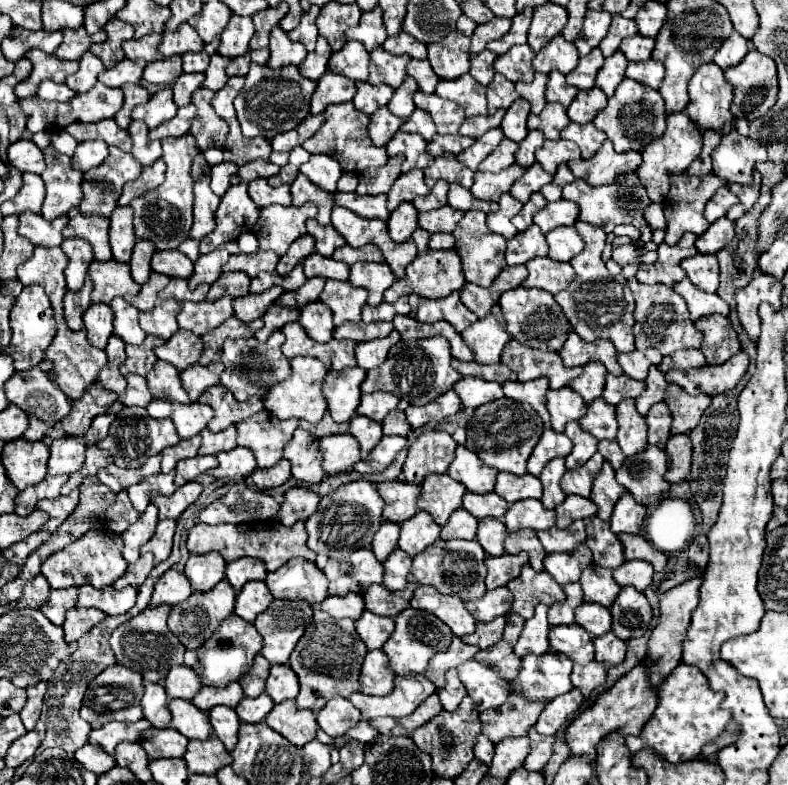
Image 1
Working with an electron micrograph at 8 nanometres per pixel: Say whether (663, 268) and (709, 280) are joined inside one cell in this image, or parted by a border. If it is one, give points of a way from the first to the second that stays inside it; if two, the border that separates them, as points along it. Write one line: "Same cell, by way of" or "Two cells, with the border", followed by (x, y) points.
Two cells, with the border (686, 277), (686, 272), (683, 270), (683, 268), (681, 268), (682, 261), (684, 259), (696, 256), (698, 253)

